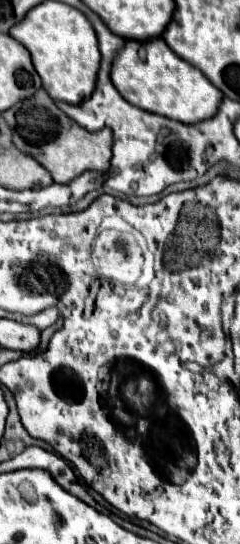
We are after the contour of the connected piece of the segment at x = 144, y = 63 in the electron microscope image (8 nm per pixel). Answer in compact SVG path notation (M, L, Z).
M161 37L147 41L125 41L113 61L111 81L129 103L181 123L199 123L213 117L223 99L221 91L207 81L199 69L177 57Z

